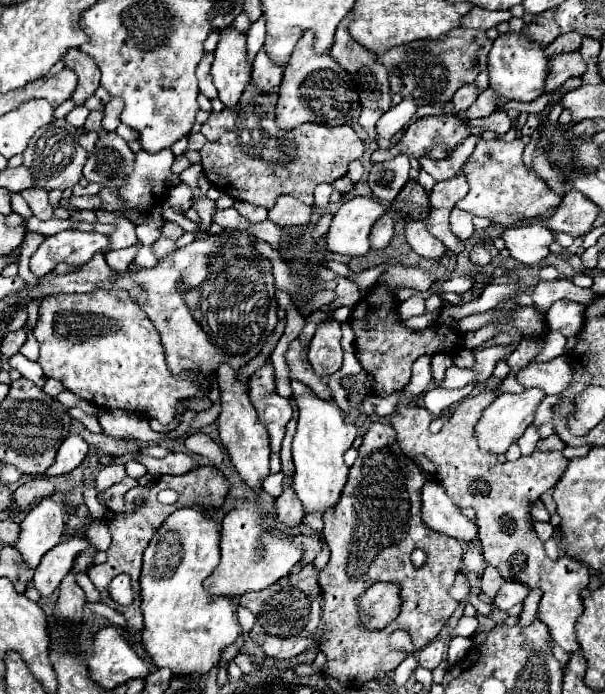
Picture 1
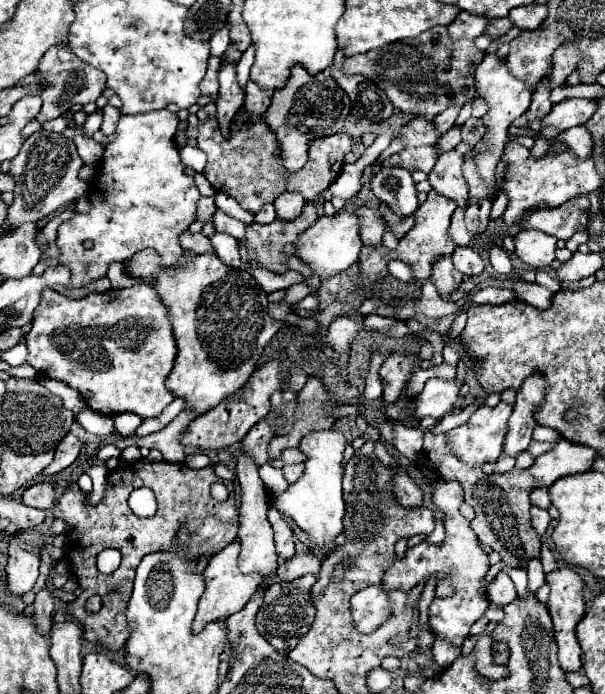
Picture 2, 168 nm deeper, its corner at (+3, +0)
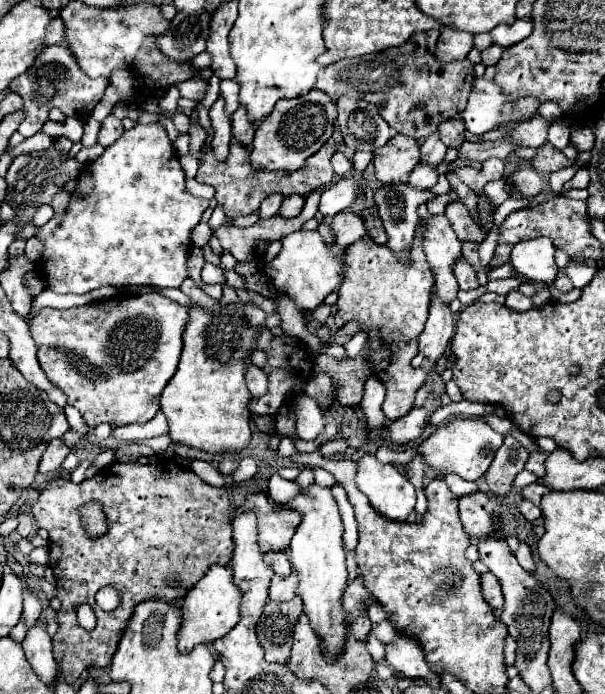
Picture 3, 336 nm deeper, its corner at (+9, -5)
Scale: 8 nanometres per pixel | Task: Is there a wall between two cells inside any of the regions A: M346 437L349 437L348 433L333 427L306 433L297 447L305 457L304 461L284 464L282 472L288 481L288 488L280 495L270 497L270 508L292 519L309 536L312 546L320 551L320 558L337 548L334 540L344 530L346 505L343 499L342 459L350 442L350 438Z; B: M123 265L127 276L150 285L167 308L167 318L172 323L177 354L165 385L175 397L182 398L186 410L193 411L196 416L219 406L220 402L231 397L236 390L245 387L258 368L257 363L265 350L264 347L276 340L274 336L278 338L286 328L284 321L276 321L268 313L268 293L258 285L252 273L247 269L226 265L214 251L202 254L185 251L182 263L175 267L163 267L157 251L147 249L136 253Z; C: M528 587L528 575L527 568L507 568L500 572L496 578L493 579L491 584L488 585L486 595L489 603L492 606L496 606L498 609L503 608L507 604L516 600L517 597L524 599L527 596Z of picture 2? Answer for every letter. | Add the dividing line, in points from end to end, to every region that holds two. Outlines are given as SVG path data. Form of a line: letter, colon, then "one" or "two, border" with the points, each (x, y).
A: two, border (302, 463), (303, 471), (296, 481), (288, 485)
B: one
C: two, border (506, 570), (515, 587), (517, 596)

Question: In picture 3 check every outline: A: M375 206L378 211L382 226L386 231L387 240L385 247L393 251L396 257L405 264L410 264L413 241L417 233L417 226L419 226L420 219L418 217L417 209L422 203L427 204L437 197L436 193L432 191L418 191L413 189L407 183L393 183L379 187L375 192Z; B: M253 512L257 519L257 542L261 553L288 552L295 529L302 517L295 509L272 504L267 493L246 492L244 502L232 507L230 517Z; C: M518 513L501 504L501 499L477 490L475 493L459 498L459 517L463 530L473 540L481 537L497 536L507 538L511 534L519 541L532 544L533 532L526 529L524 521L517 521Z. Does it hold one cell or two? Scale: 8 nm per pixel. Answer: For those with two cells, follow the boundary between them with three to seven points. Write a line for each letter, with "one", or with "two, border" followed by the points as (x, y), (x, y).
A: one
B: one
C: one

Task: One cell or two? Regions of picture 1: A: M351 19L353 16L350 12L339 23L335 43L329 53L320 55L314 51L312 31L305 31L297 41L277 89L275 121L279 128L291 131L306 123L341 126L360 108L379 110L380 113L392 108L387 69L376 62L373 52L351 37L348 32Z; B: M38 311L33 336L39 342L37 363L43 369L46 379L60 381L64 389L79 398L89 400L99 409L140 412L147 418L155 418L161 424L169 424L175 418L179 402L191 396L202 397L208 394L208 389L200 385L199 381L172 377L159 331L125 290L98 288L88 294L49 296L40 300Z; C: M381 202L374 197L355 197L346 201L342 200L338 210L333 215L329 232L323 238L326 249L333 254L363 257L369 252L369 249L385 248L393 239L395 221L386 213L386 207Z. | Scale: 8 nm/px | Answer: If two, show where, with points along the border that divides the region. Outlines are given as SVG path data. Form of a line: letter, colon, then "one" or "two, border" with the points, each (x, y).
A: two, border (328, 53), (350, 76), (358, 93), (358, 101), (361, 107)
B: one
C: two, border (385, 213), (370, 228), (368, 235), (370, 248)

